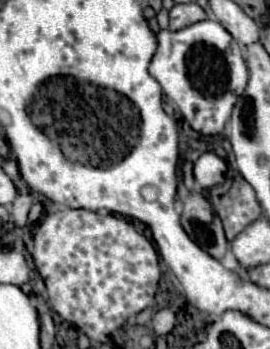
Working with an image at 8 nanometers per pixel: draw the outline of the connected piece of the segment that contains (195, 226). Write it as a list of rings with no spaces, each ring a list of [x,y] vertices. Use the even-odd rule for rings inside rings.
[[[189,193],[181,213],[181,225],[201,249],[205,249],[215,259],[223,259],[229,243],[219,217],[213,213],[213,207],[203,195]]]

